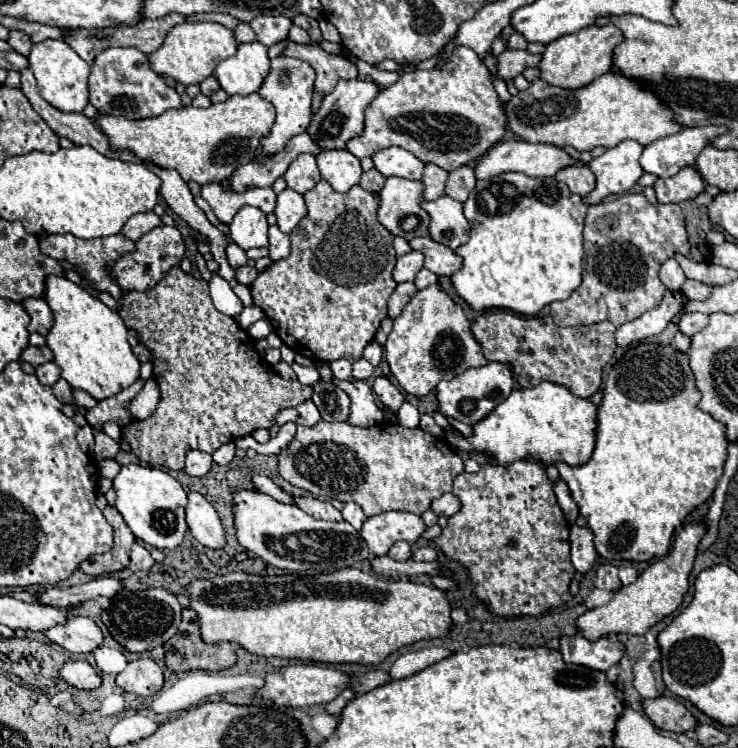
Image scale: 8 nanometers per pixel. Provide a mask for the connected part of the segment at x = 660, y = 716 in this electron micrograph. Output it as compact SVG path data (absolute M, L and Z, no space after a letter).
M660 696L654 700L644 700L644 712L660 730L692 732L698 726L698 720L692 716L692 712L676 698Z

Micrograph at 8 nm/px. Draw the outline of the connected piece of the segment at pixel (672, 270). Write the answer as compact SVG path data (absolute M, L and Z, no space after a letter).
M670 258L660 266L660 280L668 290L674 290L674 292L680 290L680 286L684 284L684 272L676 260Z

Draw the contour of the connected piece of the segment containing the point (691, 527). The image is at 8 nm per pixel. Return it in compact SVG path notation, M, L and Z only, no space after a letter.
M704 520L686 524L682 528L682 532L676 536L672 552L668 552L664 558L650 564L638 576L638 580L634 584L620 588L606 606L598 606L598 608L592 608L586 614L582 614L576 624L584 632L584 636L588 640L596 640L596 638L602 638L608 634L620 634L620 632L646 634L648 628L652 628L656 622L660 622L662 618L676 612L688 592L688 584L690 584L688 578L694 568L694 556L698 554L698 546L700 546L700 540L706 534L706 530L708 530L708 526Z

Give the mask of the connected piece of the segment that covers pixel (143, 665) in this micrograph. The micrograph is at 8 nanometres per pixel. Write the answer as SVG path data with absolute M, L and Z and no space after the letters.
M140 658L116 676L116 684L136 696L154 696L164 684L164 672L154 660Z

